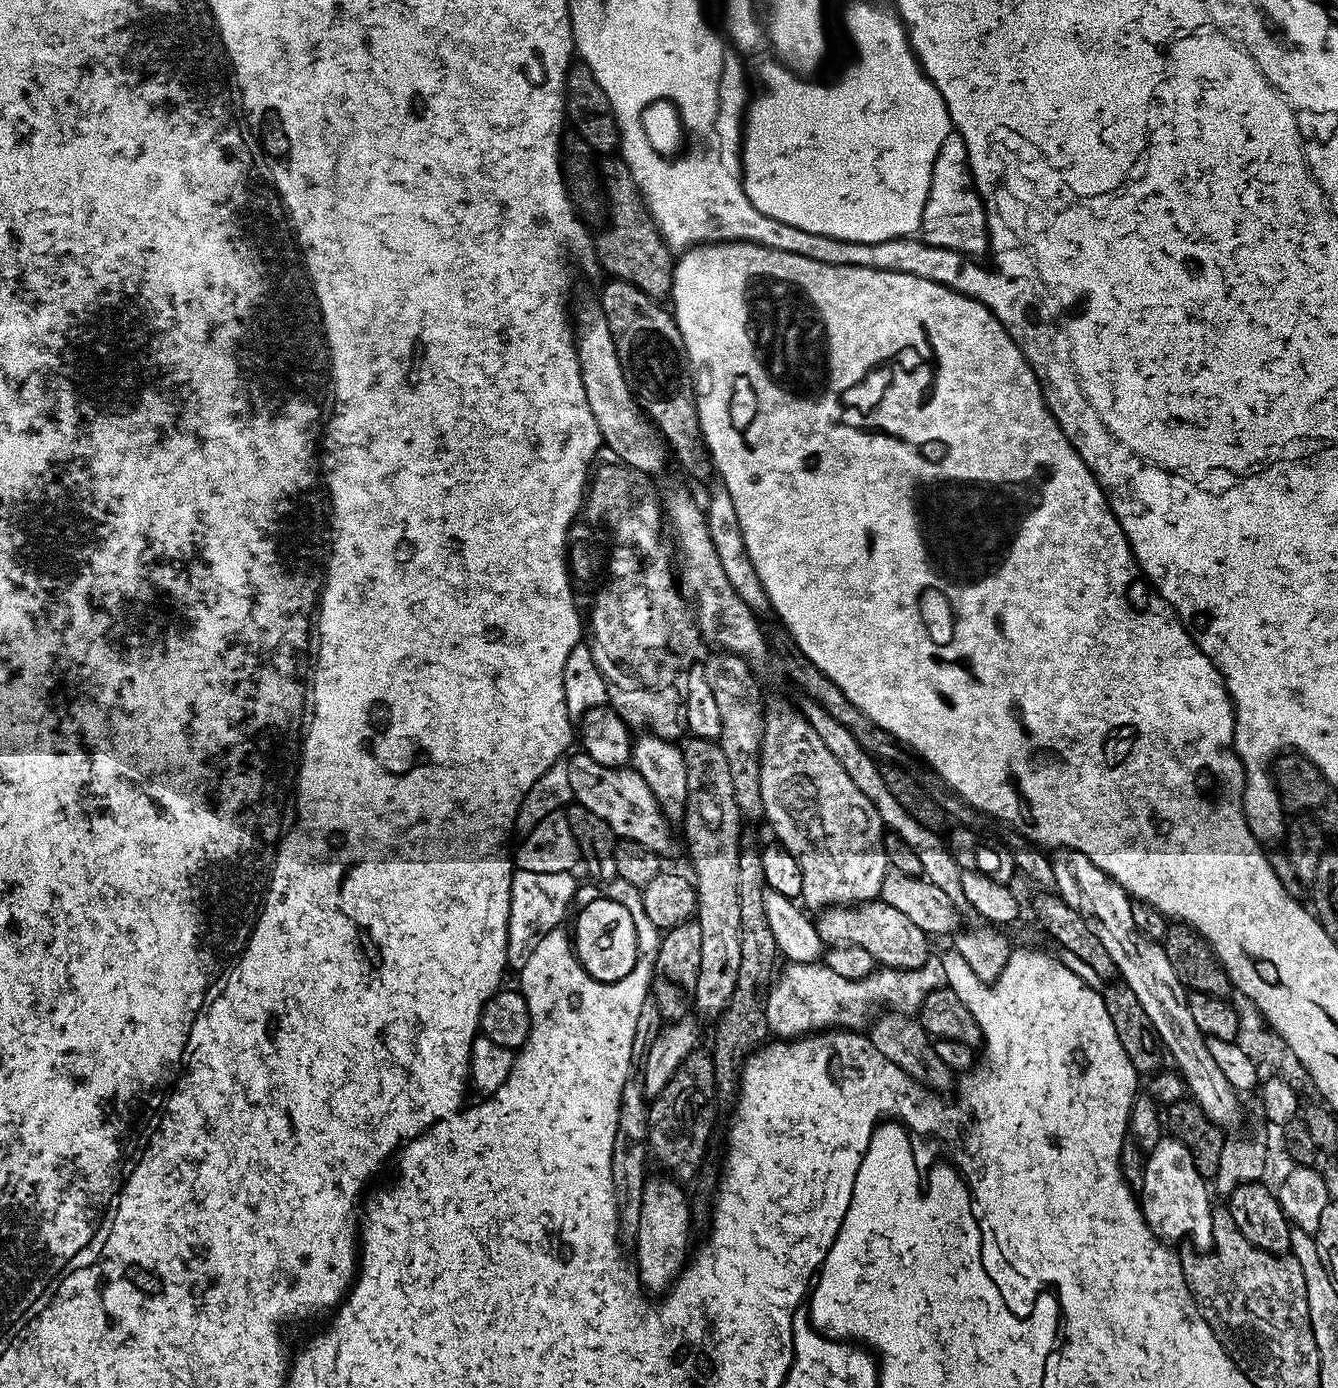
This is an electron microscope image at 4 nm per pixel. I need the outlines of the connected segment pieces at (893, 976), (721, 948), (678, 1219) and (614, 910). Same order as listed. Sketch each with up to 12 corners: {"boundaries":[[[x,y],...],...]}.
{"boundaries":[[[940,958],[859,978],[789,963],[768,1030],[860,1030],[872,1008],[912,1014],[946,984]],[[719,743],[682,748],[682,825],[702,930],[694,1008],[722,1014],[738,966],[742,815]],[[645,1179],[634,1267],[649,1293],[690,1259],[689,1193]],[[592,900],[576,916],[580,965],[607,984],[638,965],[626,907]]]}

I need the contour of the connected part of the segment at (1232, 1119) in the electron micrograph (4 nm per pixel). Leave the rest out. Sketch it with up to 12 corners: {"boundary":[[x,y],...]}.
{"boundary":[[1081,852],[1051,857],[1054,888],[1114,958],[1191,1099],[1221,1130],[1240,1100],[1190,1014],[1163,943]]}

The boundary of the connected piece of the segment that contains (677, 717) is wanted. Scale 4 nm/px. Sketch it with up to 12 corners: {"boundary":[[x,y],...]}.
{"boundary":[[666,656],[608,668],[608,704],[629,726],[685,735],[688,671]]}

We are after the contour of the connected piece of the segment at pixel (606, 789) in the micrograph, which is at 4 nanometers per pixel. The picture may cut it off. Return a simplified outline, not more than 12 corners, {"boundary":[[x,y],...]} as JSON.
{"boundary":[[567,765],[575,803],[613,837],[664,854],[669,825],[628,766]]}

